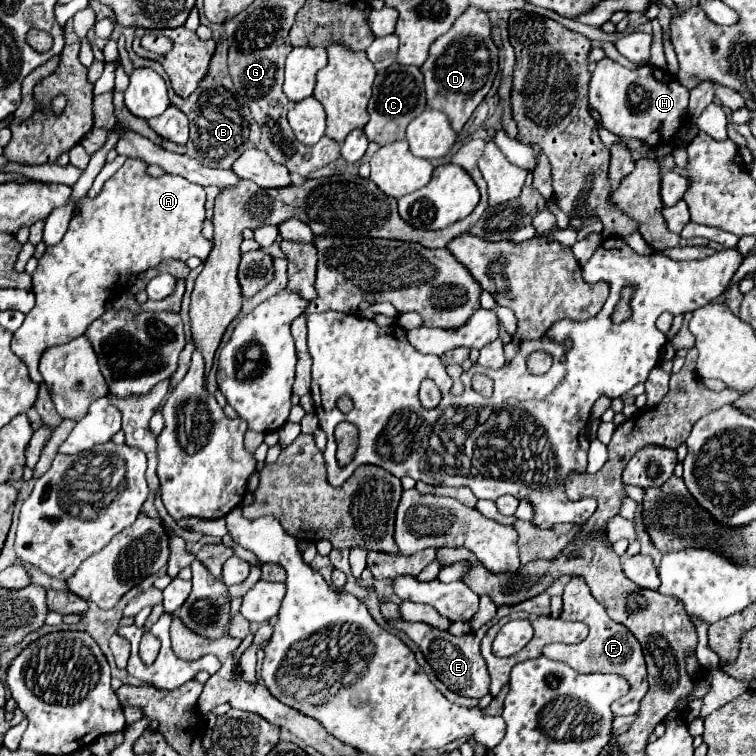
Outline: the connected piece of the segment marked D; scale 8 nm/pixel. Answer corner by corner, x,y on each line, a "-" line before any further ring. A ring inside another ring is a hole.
468,7
450,31
432,43
430,55
420,71
426,83
428,107
446,113
452,129
462,131
478,103
482,103
490,91
498,73
498,47
492,39
490,17
478,7

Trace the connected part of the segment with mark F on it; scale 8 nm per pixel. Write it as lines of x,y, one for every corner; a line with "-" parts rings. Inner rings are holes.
572,577
564,591
564,609
560,615
564,621
584,621
590,627
590,635
578,643
578,645
546,645
544,653
550,659
558,659
568,663
578,673
616,673
628,679
630,691
628,695
620,697
612,703
614,715
634,715
640,709
640,701
648,691
648,679
646,679
646,663
642,655
642,647
636,641
636,637
620,623
612,621
606,615
606,609
592,597
588,585
580,577

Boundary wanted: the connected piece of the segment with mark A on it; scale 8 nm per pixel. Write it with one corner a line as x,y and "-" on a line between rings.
128,159
104,183
104,189
96,199
82,197
78,209
72,215
70,229
66,231
62,241
58,245
48,247
46,253
40,257
40,263
32,273
32,291
36,295
36,305
26,315
22,327
14,333
12,339
12,351
26,363
30,377
36,383
42,383
42,375
38,375
38,361
42,353
52,345
68,343
84,335
86,327
104,313
108,301
112,301
114,293
126,285
128,277
156,267
162,259
208,259
214,243
202,237
202,223
206,219
204,189
178,175
152,177
146,169
148,165
144,161

